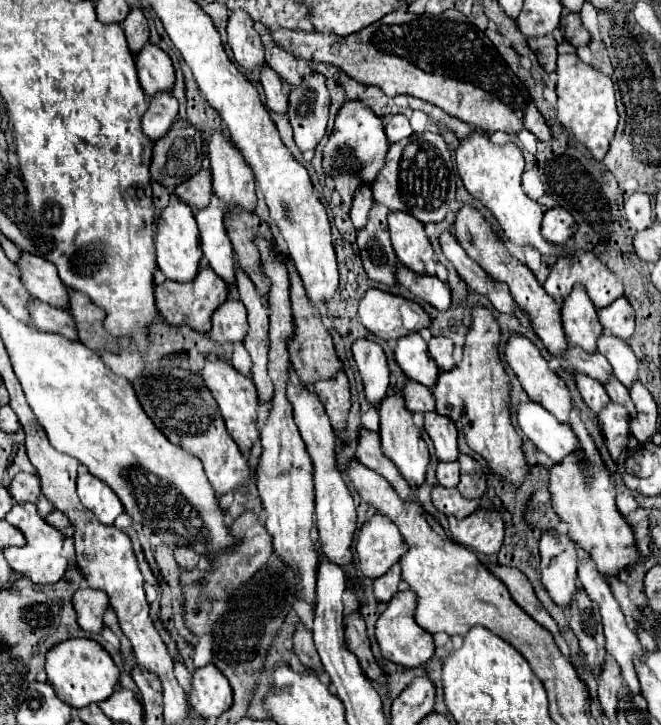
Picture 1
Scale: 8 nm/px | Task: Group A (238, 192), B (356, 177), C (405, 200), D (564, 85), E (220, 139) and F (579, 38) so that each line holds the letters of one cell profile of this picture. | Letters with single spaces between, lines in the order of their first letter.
A E
B
C
D
F

